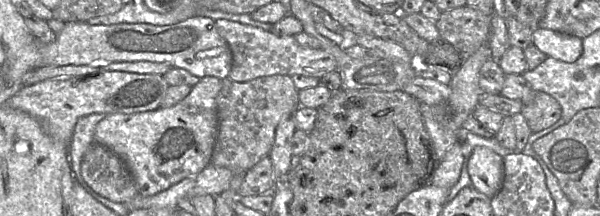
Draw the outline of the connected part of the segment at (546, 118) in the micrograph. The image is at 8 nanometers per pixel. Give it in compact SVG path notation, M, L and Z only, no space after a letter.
M533 90L522 103L521 113L533 133L549 128L562 117L560 104L547 93Z

